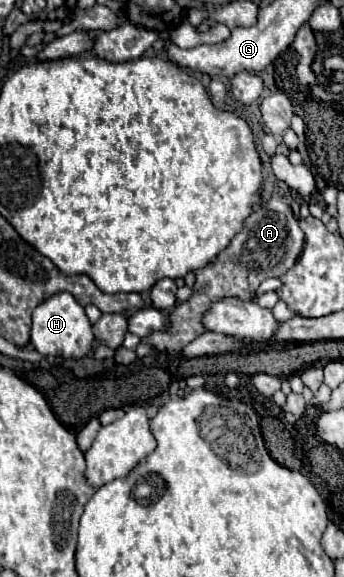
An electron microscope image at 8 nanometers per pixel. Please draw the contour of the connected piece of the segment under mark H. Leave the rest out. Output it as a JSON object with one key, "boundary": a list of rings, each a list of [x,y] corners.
{"boundary":[[[58,292],[48,296],[38,304],[32,312],[32,328],[30,342],[44,356],[66,356],[66,358],[82,358],[92,350],[94,334],[92,324],[84,312],[84,308],[70,296],[68,292]]]}

